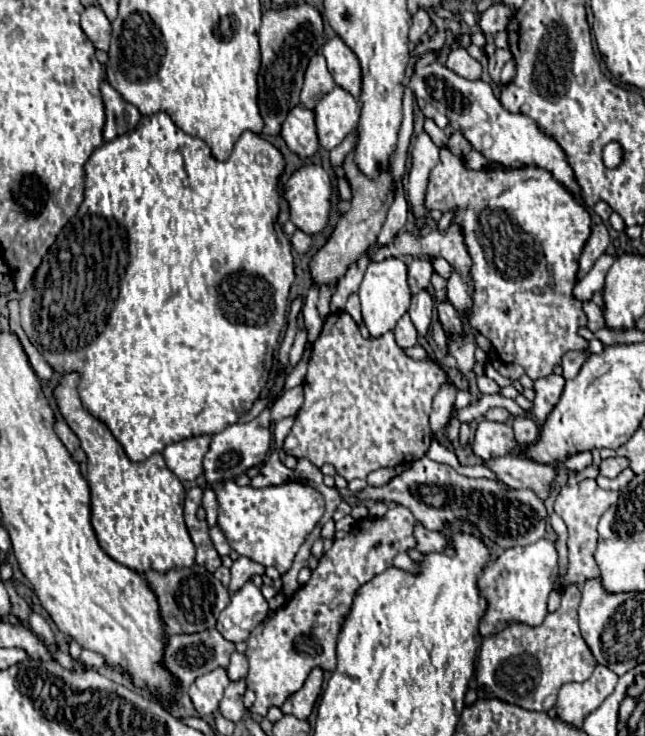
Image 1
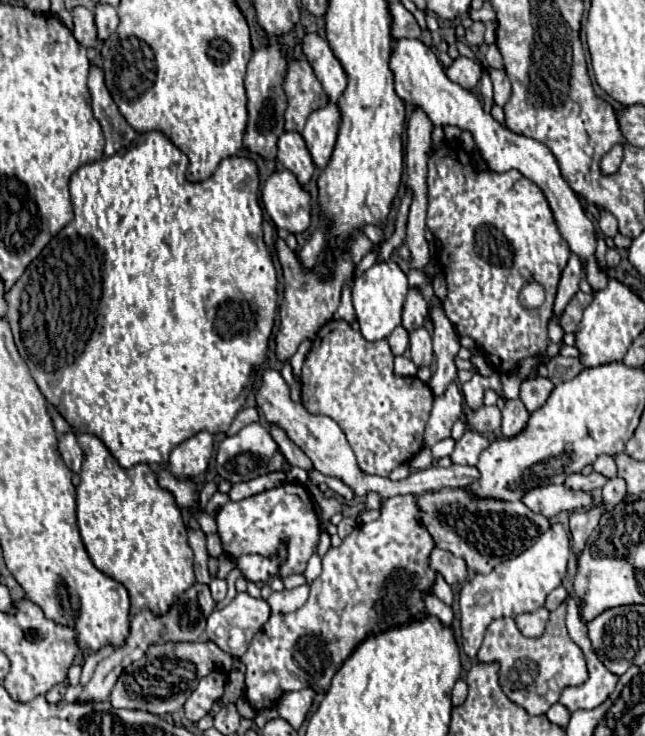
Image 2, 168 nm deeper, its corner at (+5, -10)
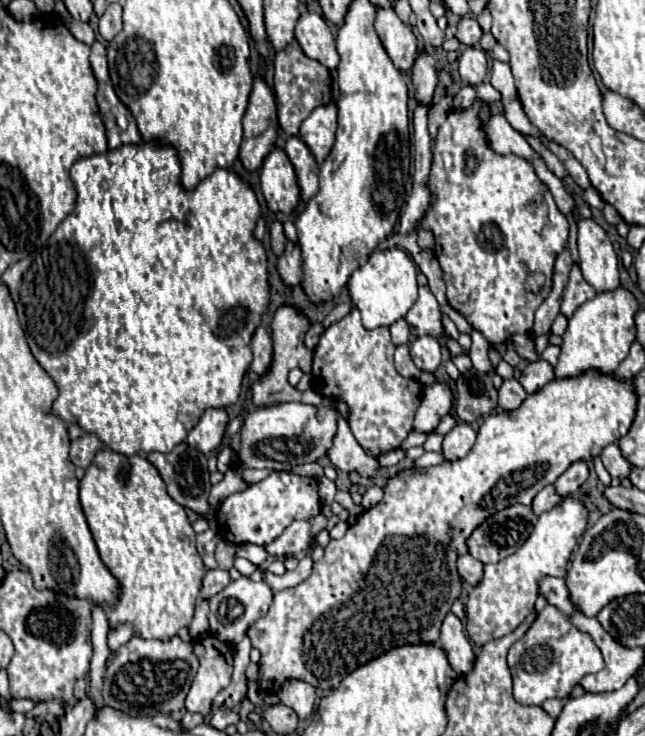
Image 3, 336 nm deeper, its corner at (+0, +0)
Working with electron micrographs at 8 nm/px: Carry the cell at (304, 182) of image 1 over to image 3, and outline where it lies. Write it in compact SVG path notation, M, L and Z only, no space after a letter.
M274 149L260 169L260 187L268 207L292 215L300 203L300 187L294 167L282 149Z

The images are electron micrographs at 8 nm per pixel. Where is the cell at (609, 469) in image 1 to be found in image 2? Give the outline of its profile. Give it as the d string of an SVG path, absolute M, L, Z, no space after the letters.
M573 473L565 479L565 487L567 489L573 489L573 491L593 491L597 487L603 487L605 485L605 477L601 473L591 473L591 475L581 475L581 473Z

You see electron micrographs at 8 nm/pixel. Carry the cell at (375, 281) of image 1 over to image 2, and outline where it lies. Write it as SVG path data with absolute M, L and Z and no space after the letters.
M379 261L375 267L363 271L353 283L353 309L359 321L361 335L367 341L385 339L397 325L401 325L401 311L407 297L407 275L395 261Z

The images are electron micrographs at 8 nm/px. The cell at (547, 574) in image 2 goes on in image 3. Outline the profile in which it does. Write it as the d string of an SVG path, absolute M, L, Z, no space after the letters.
M566 495L560 505L556 505L552 511L546 511L540 515L538 525L534 527L532 535L514 555L510 555L494 565L484 565L482 581L472 587L468 601L466 601L466 629L476 647L482 647L488 641L502 637L518 627L518 623L534 609L534 603L538 597L538 581L542 577L566 577L572 549L578 545L578 539L582 539L586 523L588 523L588 511L586 511L584 503L580 499L576 499L574 495Z

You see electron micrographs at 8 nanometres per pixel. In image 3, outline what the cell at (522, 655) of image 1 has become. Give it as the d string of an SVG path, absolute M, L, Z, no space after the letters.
M546 605L524 637L510 647L508 665L514 671L514 699L522 705L542 705L552 697L568 697L584 675L604 667L604 659L590 635L578 631L554 605Z

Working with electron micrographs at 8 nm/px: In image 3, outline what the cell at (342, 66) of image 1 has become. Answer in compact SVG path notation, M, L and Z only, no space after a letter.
M306 11L296 23L296 41L310 59L322 61L322 65L326 65L330 71L338 67L340 57L336 51L334 35L322 15Z

